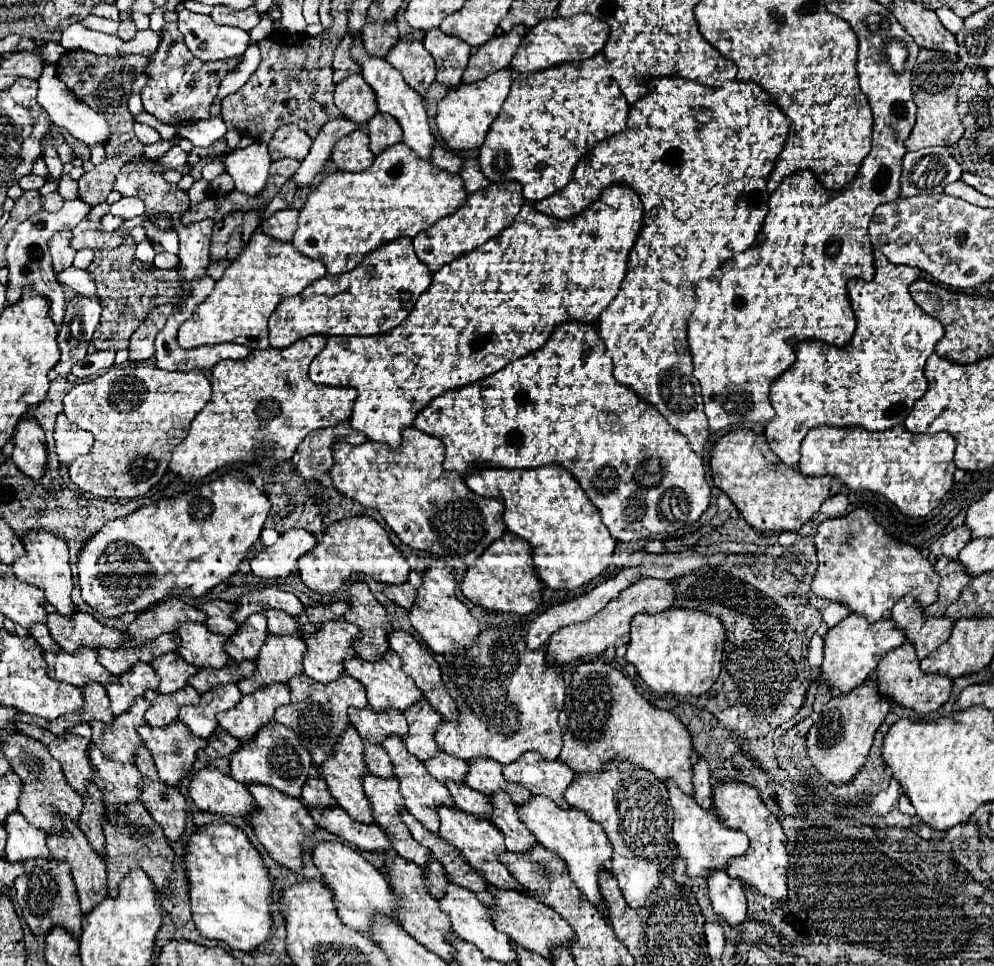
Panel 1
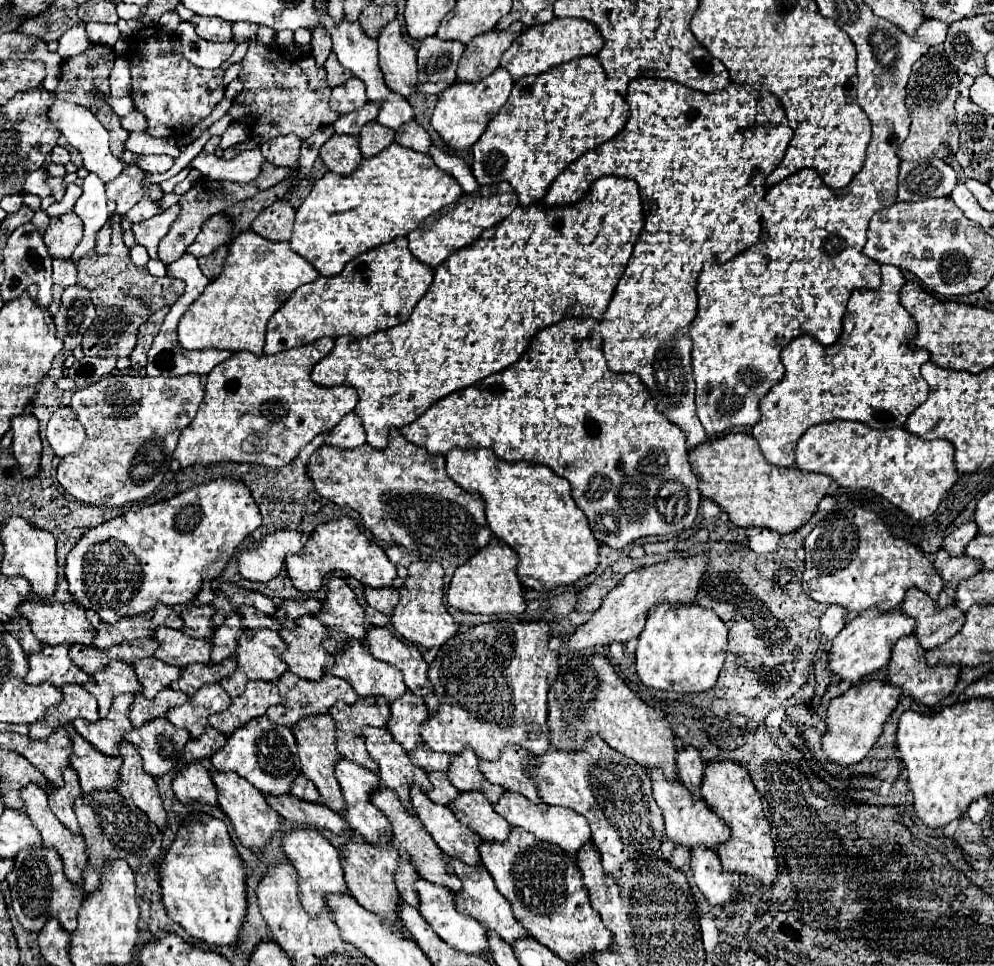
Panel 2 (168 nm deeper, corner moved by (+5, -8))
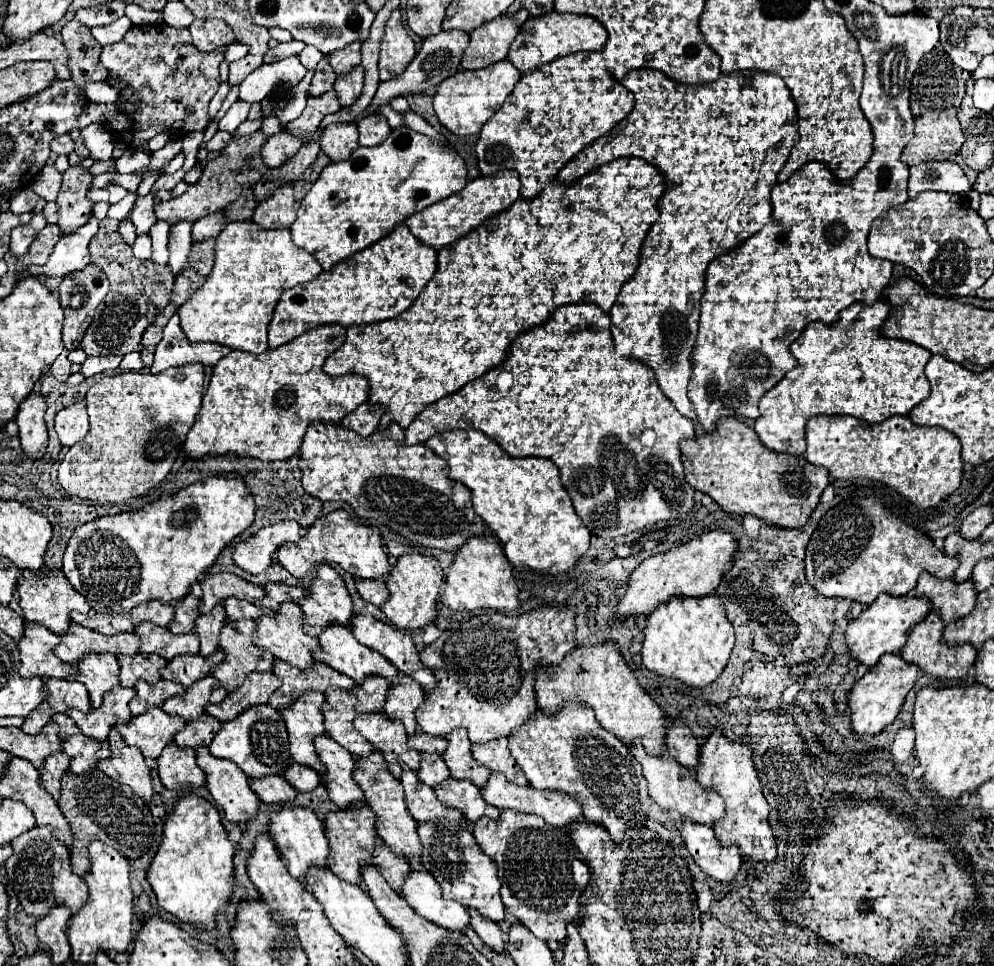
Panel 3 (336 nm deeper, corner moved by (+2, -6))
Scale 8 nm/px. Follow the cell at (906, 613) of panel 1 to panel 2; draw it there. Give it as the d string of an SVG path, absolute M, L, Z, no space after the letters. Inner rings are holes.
M918 588L908 590L902 602L902 610L916 620L914 634L926 650L944 644L964 624L964 612L956 604L938 608L936 602Z

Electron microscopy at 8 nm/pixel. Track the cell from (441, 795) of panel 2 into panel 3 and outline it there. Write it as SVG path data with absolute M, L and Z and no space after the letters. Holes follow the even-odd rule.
M425 752L421 754L421 768L417 770L417 776L423 784L427 784L429 788L435 788L437 784L449 778L449 768L445 766L441 756Z

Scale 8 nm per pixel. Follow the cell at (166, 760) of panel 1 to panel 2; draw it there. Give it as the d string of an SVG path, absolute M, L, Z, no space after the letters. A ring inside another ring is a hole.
M166 718L146 722L146 726L132 728L124 734L124 740L134 744L144 760L144 770L150 776L162 776L174 770L176 758L182 758L186 742L190 740L188 730L172 726Z

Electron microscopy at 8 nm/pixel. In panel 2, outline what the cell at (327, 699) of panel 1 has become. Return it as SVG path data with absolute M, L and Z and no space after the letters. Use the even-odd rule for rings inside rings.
M286 670L286 672L278 678L276 686L280 688L280 702L274 704L274 706L270 706L268 712L266 712L266 716L268 716L272 722L276 722L276 724L280 724L280 726L288 726L288 728L292 728L294 722L298 722L298 720L304 718L304 716L328 712L330 706L334 706L338 700L344 700L344 702L352 704L352 702L356 702L356 698L358 698L358 694L354 692L354 688L352 688L346 680L342 680L342 678L334 676L334 674L324 674L320 680L310 682L310 680L298 678L296 674L292 674L292 672Z

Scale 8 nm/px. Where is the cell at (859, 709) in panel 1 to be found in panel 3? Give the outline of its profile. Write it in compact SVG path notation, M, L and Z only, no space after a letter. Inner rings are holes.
M897 654L881 656L877 666L871 668L861 680L857 680L847 696L853 732L861 738L875 736L875 734L883 732L883 728L889 726L897 718L897 714L905 702L905 696L917 682L917 678L919 678L919 670L915 668L915 664L907 664Z

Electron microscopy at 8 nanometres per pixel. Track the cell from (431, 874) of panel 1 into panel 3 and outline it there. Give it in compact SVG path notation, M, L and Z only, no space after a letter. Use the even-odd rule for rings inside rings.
M377 840L377 846L375 846L375 858L373 858L377 870L383 874L383 878L389 882L389 886L401 894L401 886L403 886L403 880L407 878L407 874L411 872L411 866L407 860L395 856L385 844L383 840Z

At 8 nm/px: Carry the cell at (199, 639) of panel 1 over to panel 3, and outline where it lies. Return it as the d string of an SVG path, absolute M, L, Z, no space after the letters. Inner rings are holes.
M137 624L135 632L141 636L143 654L159 654L165 660L173 660L181 654L199 654L199 636L191 634L171 634L167 628L157 624Z

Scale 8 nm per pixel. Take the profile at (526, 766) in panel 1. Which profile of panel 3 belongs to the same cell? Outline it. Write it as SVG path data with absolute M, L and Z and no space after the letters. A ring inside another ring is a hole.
M497 738L497 740L491 740L487 744L473 744L471 752L473 752L473 758L479 764L489 768L491 772L505 774L505 778L509 782L515 782L519 786L527 786L529 784L527 778L523 776L521 768L517 766L517 762L509 754L507 738Z

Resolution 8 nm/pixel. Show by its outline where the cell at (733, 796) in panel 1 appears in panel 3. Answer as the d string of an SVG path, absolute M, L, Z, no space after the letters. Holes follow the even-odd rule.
M713 732L699 754L697 782L707 790L715 790L725 800L725 816L713 826L719 840L727 846L737 846L747 862L773 862L777 856L777 844L767 822L769 804L761 792L761 782L751 756L753 754L745 744L731 742L721 732Z

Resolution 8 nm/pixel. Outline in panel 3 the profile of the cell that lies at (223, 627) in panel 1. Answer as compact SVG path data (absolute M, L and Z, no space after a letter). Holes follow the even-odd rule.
M185 596L175 606L175 620L169 624L173 634L189 634L195 628L195 620L199 618L199 602L195 596Z

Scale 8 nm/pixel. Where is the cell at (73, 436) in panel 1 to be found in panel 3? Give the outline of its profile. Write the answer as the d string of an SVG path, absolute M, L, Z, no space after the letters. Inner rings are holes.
M85 402L71 404L57 412L55 416L55 430L63 446L73 446L85 438L89 430L89 418L85 410Z

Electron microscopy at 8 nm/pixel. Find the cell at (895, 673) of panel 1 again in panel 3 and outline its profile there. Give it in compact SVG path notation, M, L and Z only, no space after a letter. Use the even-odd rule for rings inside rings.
M931 612L921 624L917 624L911 630L907 644L901 650L901 658L905 658L905 662L915 664L921 674L929 674L937 680L961 680L967 676L969 668L973 666L973 662L977 658L977 650L971 644L947 646L941 642L941 634L943 634L943 624L939 620L939 614Z

